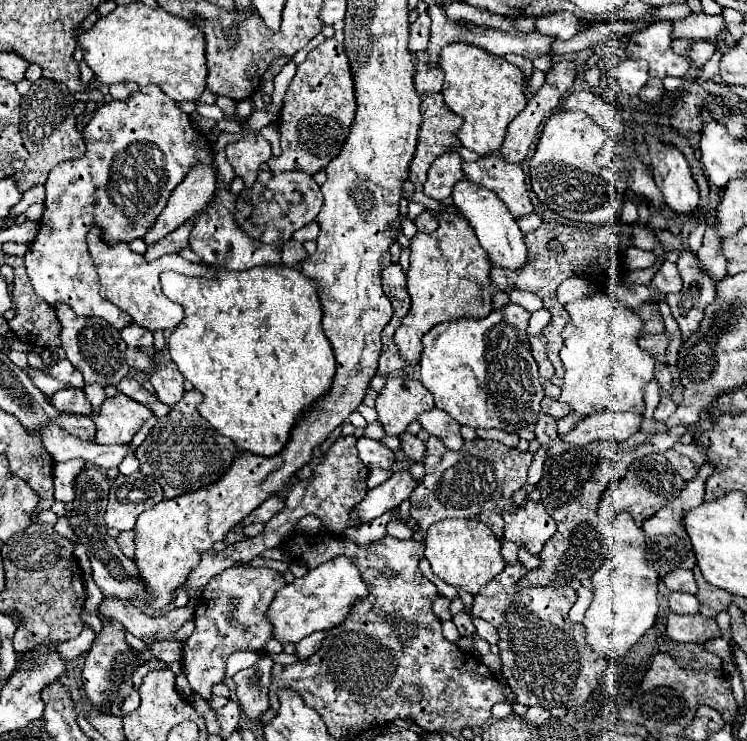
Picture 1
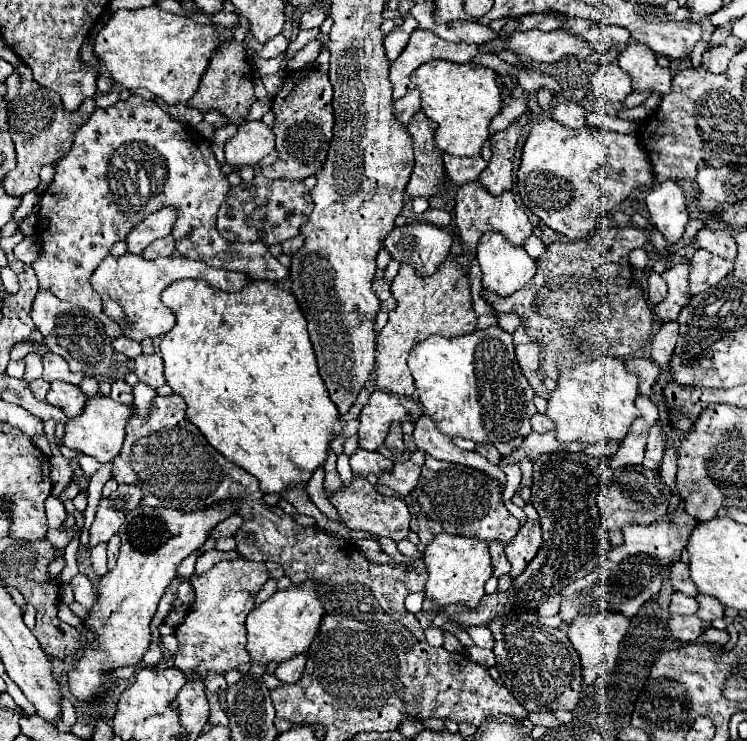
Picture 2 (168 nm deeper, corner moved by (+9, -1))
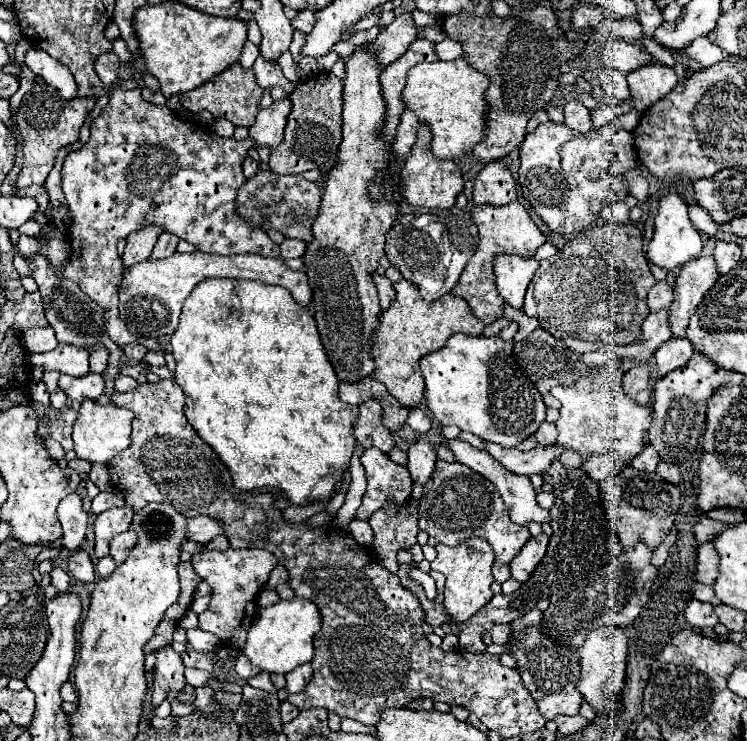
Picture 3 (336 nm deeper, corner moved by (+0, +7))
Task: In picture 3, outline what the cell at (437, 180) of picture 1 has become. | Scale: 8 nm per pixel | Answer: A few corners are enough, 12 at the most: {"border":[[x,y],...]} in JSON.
{"border":[[552,7],[448,15],[462,59],[490,77],[482,163],[524,141],[560,67],[588,49]]}

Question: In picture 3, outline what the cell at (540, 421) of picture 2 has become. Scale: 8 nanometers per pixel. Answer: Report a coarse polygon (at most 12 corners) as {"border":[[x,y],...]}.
{"border":[[544,421],[534,437],[540,447],[556,443],[556,427]]}

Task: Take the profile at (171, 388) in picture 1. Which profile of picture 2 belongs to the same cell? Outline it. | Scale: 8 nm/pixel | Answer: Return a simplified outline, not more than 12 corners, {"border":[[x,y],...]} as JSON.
{"border":[[153,353],[135,359],[137,377],[153,389],[165,385],[163,359]]}

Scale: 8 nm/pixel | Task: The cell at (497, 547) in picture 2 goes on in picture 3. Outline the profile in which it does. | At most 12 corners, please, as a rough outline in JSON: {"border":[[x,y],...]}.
{"border":[[502,563],[492,565],[492,575],[496,583],[510,579],[510,567]]}

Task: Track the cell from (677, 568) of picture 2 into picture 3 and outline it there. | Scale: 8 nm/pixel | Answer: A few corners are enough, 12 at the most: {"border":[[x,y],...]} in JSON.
{"border":[[712,543],[698,551],[696,579],[712,585],[718,577],[718,553]]}

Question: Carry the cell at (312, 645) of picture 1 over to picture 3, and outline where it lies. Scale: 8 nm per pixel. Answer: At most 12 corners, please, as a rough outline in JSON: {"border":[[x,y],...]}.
{"border":[[300,665],[286,675],[286,691],[300,693],[312,679],[312,667]]}

